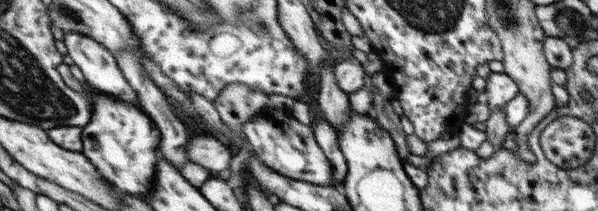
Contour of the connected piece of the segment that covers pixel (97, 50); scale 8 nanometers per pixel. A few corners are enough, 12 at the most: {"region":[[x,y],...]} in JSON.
{"region":[[79,31],[63,40],[101,94],[141,110],[137,92],[105,44]]}

